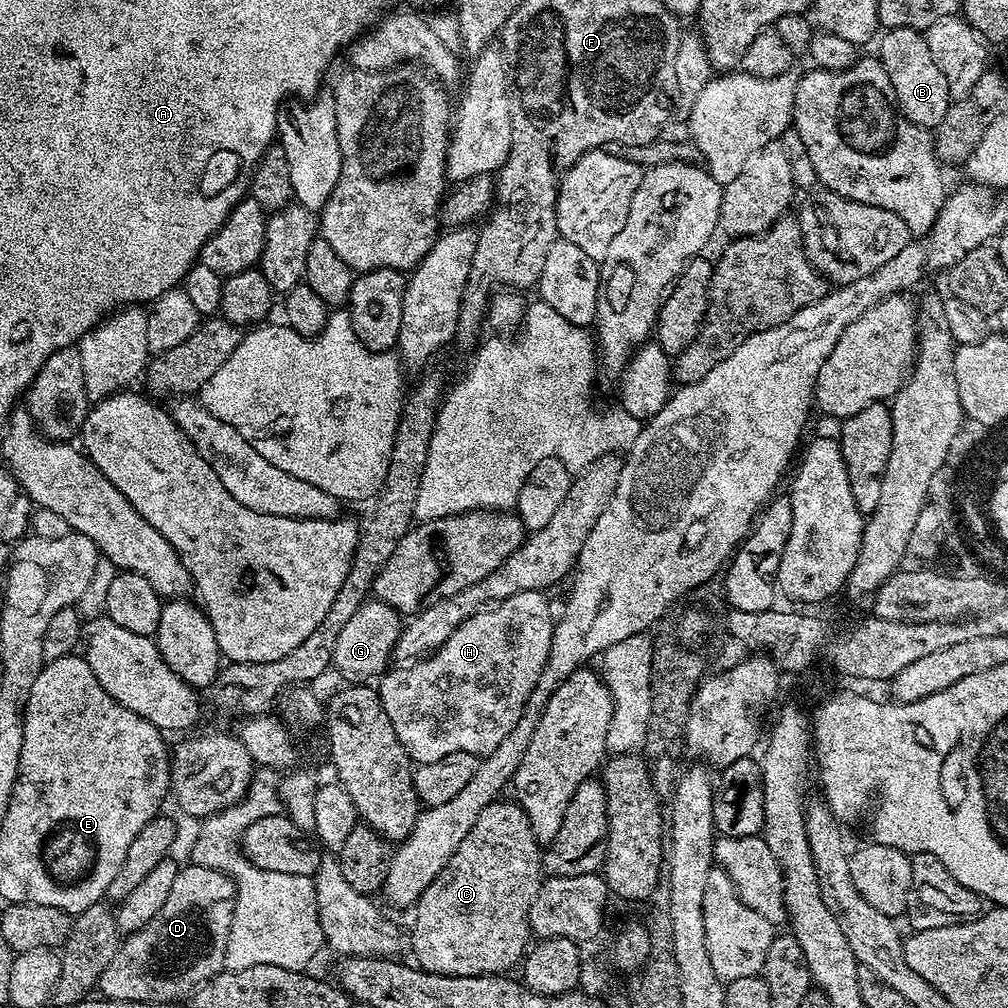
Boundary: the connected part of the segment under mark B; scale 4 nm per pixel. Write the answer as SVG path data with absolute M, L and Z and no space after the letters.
M890 28L883 35L879 37L878 59L890 78L890 86L894 86L898 111L918 127L935 130L946 118L950 97L942 70L930 58L930 46L926 46L923 35L915 28Z

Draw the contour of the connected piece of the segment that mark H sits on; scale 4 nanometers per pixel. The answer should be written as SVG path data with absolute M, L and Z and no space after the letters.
M543 591L519 592L491 606L485 606L480 611L475 612L473 616L468 616L466 622L462 622L458 626L458 630L454 630L454 634L450 634L450 638L446 638L444 645L436 649L435 652L409 663L407 666L396 666L400 668L394 670L392 668L383 673L382 679L379 681L381 684L378 684L380 701L390 718L390 722L394 726L394 734L398 734L402 746L408 751L409 756L412 757L416 764L438 762L438 758L446 758L446 754L458 754L459 752L483 758L492 753L494 746L498 746L498 742L502 742L502 738L506 738L506 734L510 734L510 730L514 730L518 718L522 718L522 710L526 706L526 702L530 698L530 694L546 666L546 658L550 654L554 612L552 616L552 608L548 605L548 600L544 596L547 595Z

